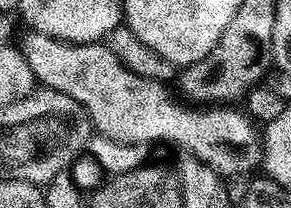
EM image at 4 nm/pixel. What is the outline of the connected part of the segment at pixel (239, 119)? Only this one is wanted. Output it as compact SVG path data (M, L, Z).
M24 30L24 33L20 36L20 41L18 41L18 47L20 52L26 58L26 62L30 66L30 70L34 74L37 85L49 88L50 90L58 90L62 94L70 94L70 98L74 98L76 102L83 105L88 111L88 115L92 119L95 131L99 133L101 137L107 138L109 140L116 140L120 144L146 144L149 146L155 145L157 142L163 142L166 144L171 144L178 148L186 148L189 152L194 153L199 160L203 161L204 164L209 164L209 166L219 172L223 177L229 178L228 176L240 176L243 172L248 172L252 167L259 165L262 160L262 140L255 132L252 127L254 127L253 121L249 119L243 111L235 112L237 109L232 106L212 106L205 110L196 110L200 112L194 112L193 107L188 106L188 109L183 103L175 104L172 101L172 96L167 92L165 85L158 80L151 80L150 78L142 78L138 74L134 74L126 66L122 66L122 62L118 62L118 58L113 54L110 49L108 49L107 43L101 42L99 44L68 44L64 40L55 40L50 38L46 34L41 32L34 32L31 30Z

